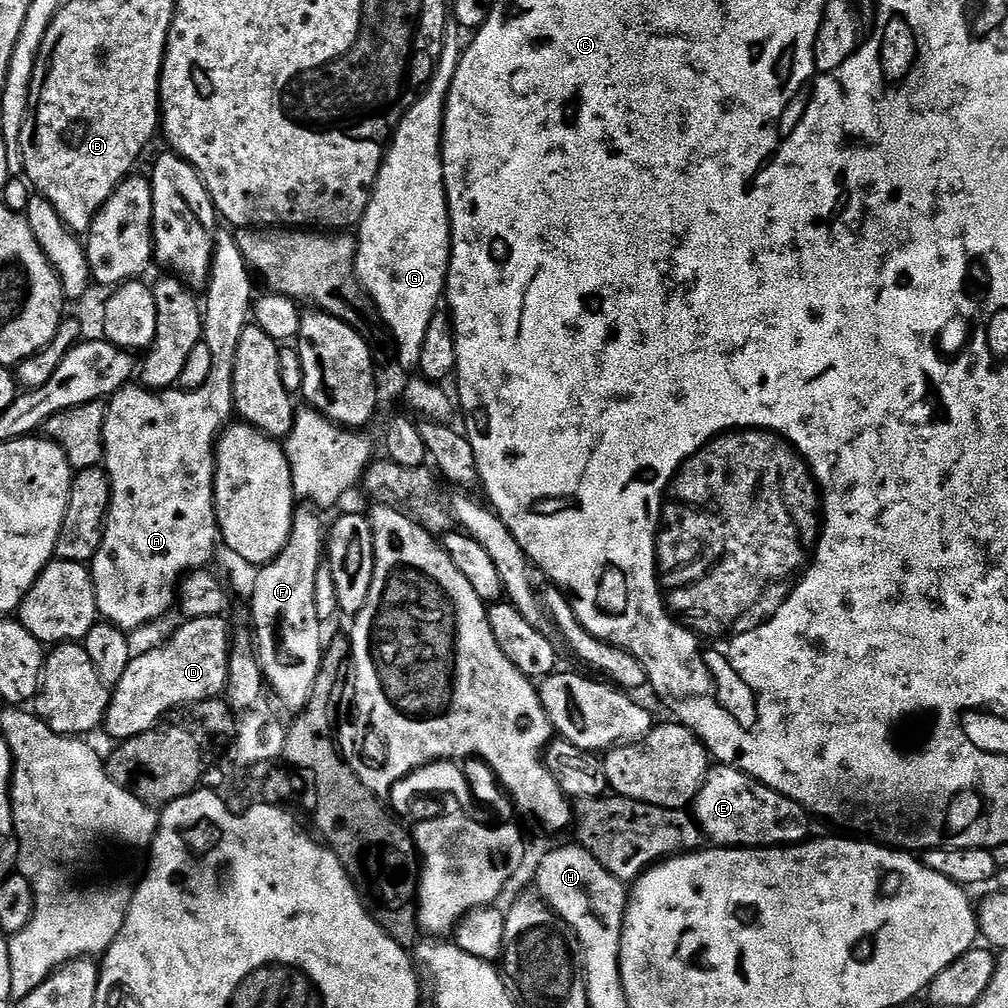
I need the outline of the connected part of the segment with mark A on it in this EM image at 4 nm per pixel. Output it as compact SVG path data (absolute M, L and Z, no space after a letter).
M221 231L216 237L210 265L212 281L208 284L208 304L206 300L202 308L204 340L214 358L208 381L198 390L180 396L157 394L139 383L129 382L119 388L106 404L102 433L103 467L112 487L112 501L108 507L104 537L90 561L90 571L96 591L97 613L125 634L132 634L135 628L158 619L171 604L173 607L178 581L196 569L207 569L216 552L216 544L218 548L222 540L220 526L216 522L214 498L216 441L234 416L234 358L238 352L238 338L242 336L242 330L249 327L254 312L254 276L244 263L235 235L228 232Z

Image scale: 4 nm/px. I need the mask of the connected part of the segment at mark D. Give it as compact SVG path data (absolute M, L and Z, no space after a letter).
M223 615L185 619L161 648L152 648L141 656L140 653L133 655L126 674L114 685L103 731L108 731L116 742L123 742L155 728L169 714L185 706L219 697L228 687L230 667L226 620Z

